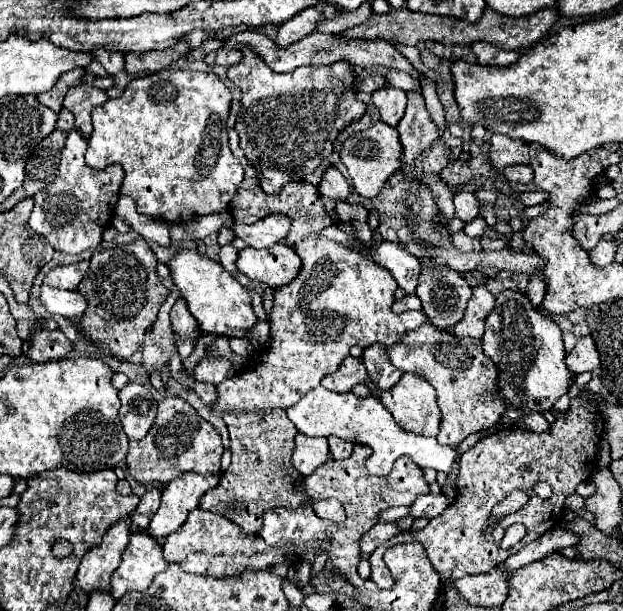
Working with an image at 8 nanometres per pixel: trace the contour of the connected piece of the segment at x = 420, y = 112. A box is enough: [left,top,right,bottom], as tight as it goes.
[398,91,440,177]

